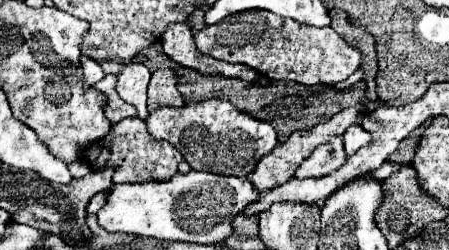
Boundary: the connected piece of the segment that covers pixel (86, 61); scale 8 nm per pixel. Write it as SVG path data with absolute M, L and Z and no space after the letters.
M80 57L80 63L82 63L82 69L84 69L86 85L94 85L96 81L100 81L104 77L102 67L92 57Z

